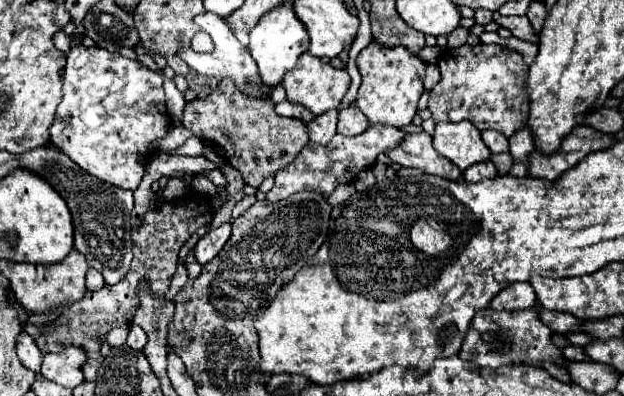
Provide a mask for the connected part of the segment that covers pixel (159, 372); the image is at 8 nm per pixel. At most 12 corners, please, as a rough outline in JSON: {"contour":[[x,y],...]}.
{"contour":[[138,283],[132,323],[146,331],[156,377],[166,377],[166,333],[174,303]]}

